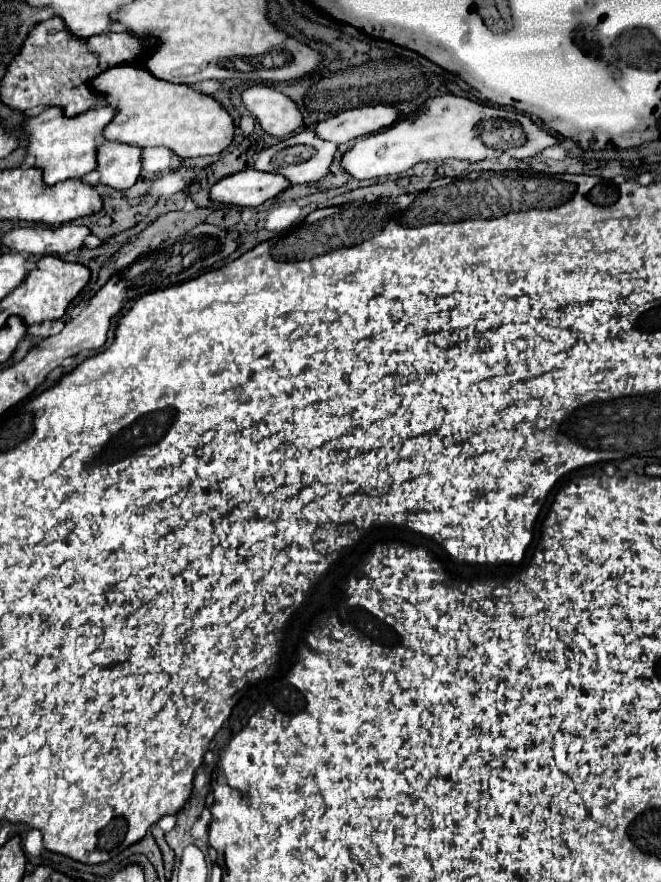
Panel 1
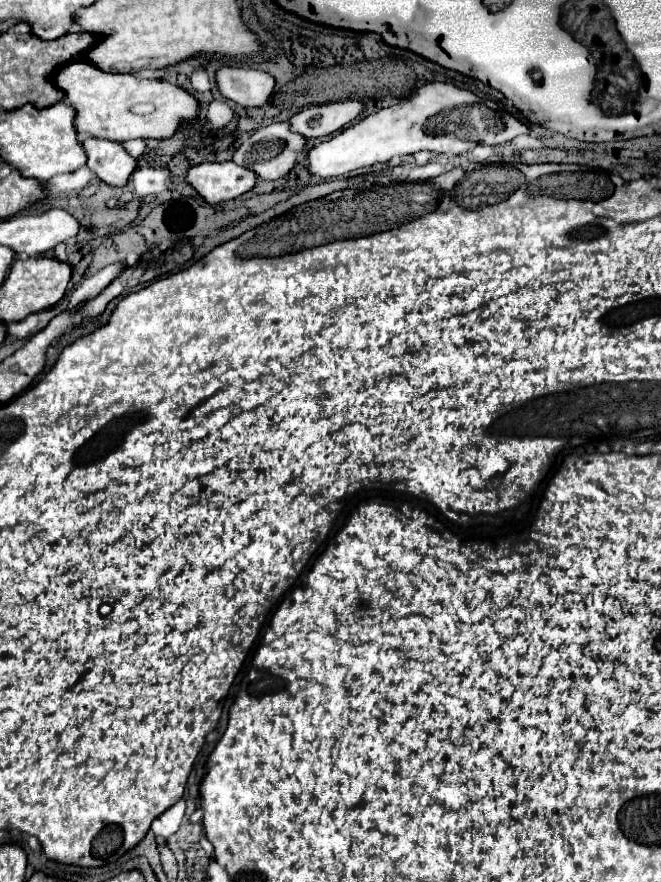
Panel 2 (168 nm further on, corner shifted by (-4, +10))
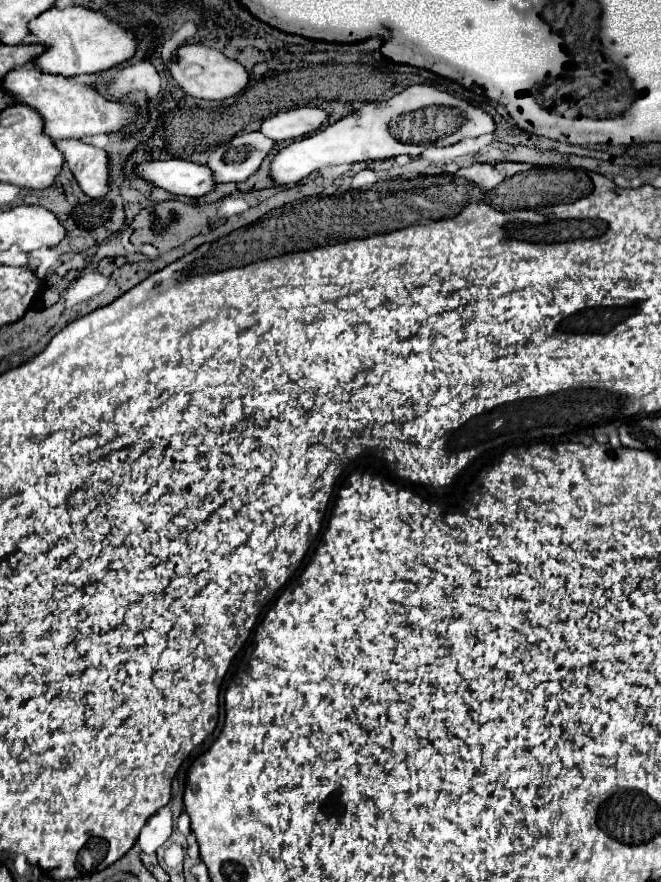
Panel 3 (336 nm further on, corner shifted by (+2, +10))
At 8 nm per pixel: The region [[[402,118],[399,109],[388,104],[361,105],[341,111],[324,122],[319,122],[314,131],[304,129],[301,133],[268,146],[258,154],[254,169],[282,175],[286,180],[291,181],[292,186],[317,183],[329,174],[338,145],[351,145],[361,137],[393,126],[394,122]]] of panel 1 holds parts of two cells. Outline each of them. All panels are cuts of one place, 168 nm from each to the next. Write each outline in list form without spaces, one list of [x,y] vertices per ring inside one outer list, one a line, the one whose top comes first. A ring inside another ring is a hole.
[[[361,105],[319,122],[314,134],[338,145],[351,145],[361,137],[393,126],[394,122],[402,118],[401,112],[394,105]]]
[[[302,130],[287,139],[282,139],[262,150],[254,163],[254,169],[265,173],[282,175],[292,186],[317,183],[327,176],[332,168],[338,144],[317,137],[313,130]]]

